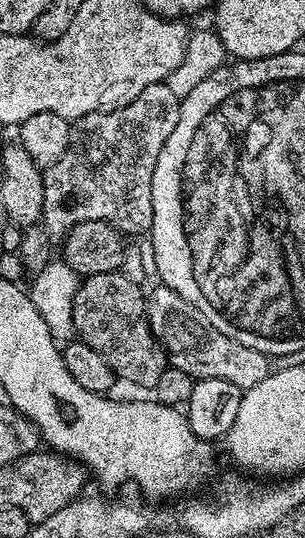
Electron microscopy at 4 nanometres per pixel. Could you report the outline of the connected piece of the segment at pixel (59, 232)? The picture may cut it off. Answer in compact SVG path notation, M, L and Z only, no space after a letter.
M163 81L148 85L147 89L144 89L144 93L140 93L136 97L136 101L132 101L126 106L117 107L115 111L97 111L91 115L85 115L73 120L68 149L64 149L64 157L60 157L60 161L56 161L56 165L45 168L42 173L42 180L44 181L44 209L42 210L41 226L46 228L51 244L61 244L66 234L77 223L83 223L84 221L104 221L105 223L111 223L126 237L131 237L130 235L145 236L149 232L152 225L152 173L156 169L156 161L160 157L160 149L164 149L164 141L168 141L168 137L172 137L172 130L176 129L176 124L180 119L181 108L181 98L176 96L170 90L168 84Z

